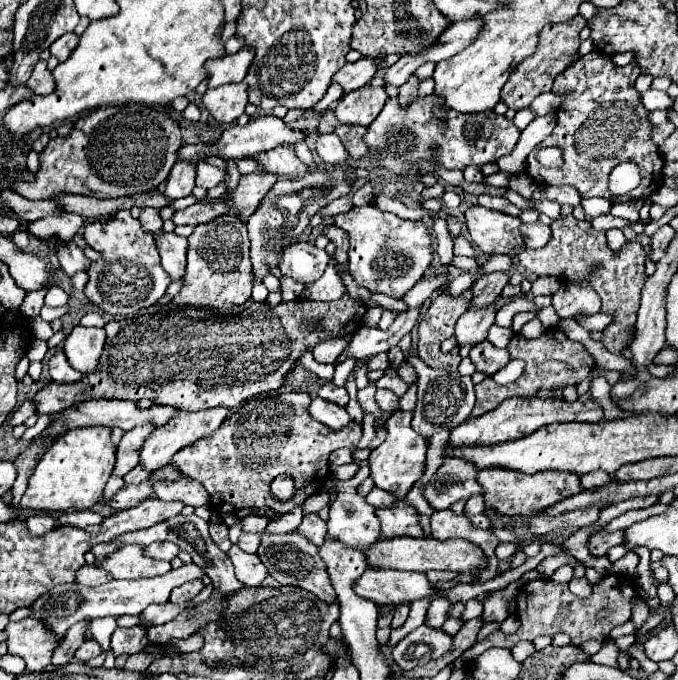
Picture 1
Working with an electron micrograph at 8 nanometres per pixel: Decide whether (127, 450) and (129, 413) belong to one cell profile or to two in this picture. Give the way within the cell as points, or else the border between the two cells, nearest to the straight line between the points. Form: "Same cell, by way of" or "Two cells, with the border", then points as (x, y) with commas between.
Two cells, with the border (126, 432), (130, 431), (130, 429), (137, 428), (138, 425), (142, 426), (145, 424), (152, 424), (155, 428)

